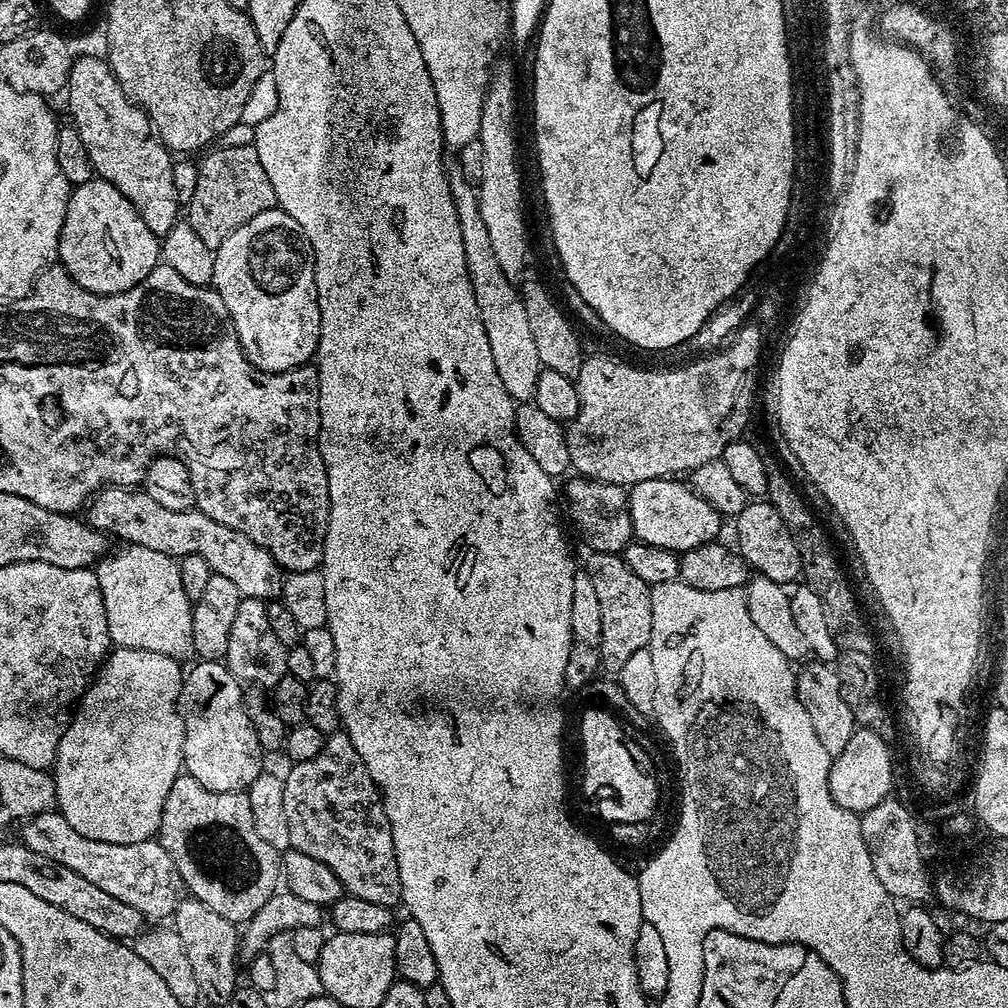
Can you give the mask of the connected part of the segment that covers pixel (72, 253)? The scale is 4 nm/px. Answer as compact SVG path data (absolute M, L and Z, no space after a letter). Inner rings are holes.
M93 178L71 189L60 231L58 260L72 275L74 282L78 282L80 288L99 296L113 296L138 286L147 278L150 270L154 270L157 264L161 263L160 245L161 241L156 233L150 230L150 226L146 226L146 222L142 222L130 198L123 196L110 182Z

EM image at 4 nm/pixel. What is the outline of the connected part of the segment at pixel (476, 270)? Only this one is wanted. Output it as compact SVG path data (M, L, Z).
M458 166L449 167L446 175L454 198L458 226L462 230L462 250L466 250L466 270L470 286L474 286L478 314L482 314L482 326L486 326L486 338L490 340L490 350L494 354L494 366L498 369L498 378L502 378L502 386L506 386L513 400L531 401L542 365L538 358L538 350L534 347L530 318L526 318L524 297L520 295L519 287L508 281L511 280L509 273L502 270L498 258L494 256L494 246L490 244L486 222L482 222L477 185L464 177Z

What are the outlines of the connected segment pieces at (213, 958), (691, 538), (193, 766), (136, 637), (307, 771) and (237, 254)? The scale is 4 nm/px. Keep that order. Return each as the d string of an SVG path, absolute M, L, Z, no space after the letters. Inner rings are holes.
M187 898L188 900L181 899L177 903L176 910L174 913L174 927L178 930L178 938L182 938L182 946L186 946L186 954L190 958L190 966L194 970L194 978L200 982L201 993L205 997L207 996L221 996L221 998L227 998L231 996L233 988L237 987L238 980L235 980L232 976L223 976L223 972L228 972L232 968L232 958L236 958L238 954L237 945L234 943L234 936L232 940L232 932L234 932L234 925L232 925L229 920L222 918L222 914L214 914L214 910L210 910L210 906L206 906L206 902L197 900L195 898Z
M657 478L655 480L639 480L626 492L626 503L632 535L637 540L650 546L658 546L662 550L670 550L683 554L686 550L694 550L694 546L706 544L717 539L722 517L691 487L679 484L676 478Z
M200 660L192 669L187 669L184 677L184 687L180 693L180 707L184 717L184 763L187 775L194 777L198 782L202 782L202 786L206 786L206 790L214 790L215 792L242 792L245 791L252 783L254 778L258 778L262 771L260 765L260 756L262 757L262 749L258 742L258 734L254 730L254 726L250 722L250 718L244 709L244 693L242 691L241 681L232 675L232 671L228 669L227 663L220 660Z
M139 546L128 551L132 552L116 556L113 560L101 559L94 568L106 606L109 641L118 648L141 648L167 656L183 657L183 652L189 651L192 642L193 603L182 586L179 563L166 554L149 552L147 548Z
M343 730L331 733L314 758L292 764L289 769L288 776L283 777L282 803L286 805L291 847L302 854L310 854L310 858L318 858L318 862L326 862L326 866L338 874L338 882L342 882L347 895L395 909L402 901L402 882L398 874L392 824L384 809L384 797L374 778L370 778L370 770L366 770L358 750L354 750L354 742L350 742L348 733Z
M277 206L266 210L262 214L258 214L254 218L250 218L250 222L246 222L246 226L238 226L238 230L234 230L234 234L230 234L230 238L226 238L226 242L222 242L222 246L215 249L214 278L212 279L211 287L222 298L222 302L228 311L228 318L232 329L236 332L236 338L240 343L240 348L244 351L244 357L246 357L249 365L251 365L257 373L279 374L281 372L289 372L290 370L300 368L304 364L309 363L309 361L315 357L316 348L320 344L320 307L316 301L312 247L306 238L306 234L302 230L302 226L298 226L298 222L294 222L294 218L290 218L288 212L282 211L282 209Z

